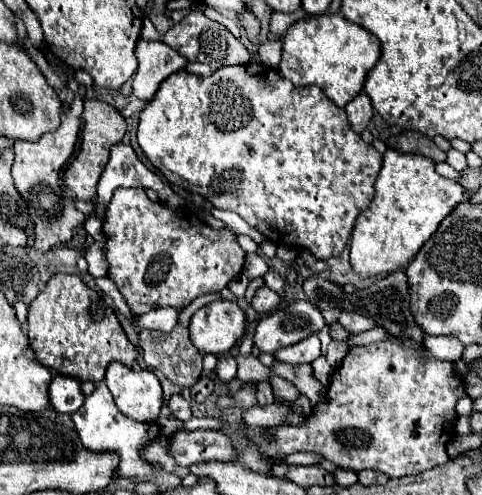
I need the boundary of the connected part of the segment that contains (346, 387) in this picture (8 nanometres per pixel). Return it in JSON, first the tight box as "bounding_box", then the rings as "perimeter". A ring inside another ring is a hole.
{"bounding_box":[248,337,466,479],"perimeter":[[[390,337],[378,343],[358,345],[346,353],[342,363],[334,369],[326,401],[320,403],[302,427],[280,425],[274,429],[248,427],[248,435],[268,457],[286,457],[296,451],[320,453],[324,459],[350,469],[350,471],[382,471],[390,479],[424,473],[436,465],[448,461],[446,445],[454,439],[456,423],[456,403],[466,397],[464,379],[454,371],[450,361],[434,359],[420,341],[408,337]],[[264,433],[272,433],[274,439],[268,441]]]}

